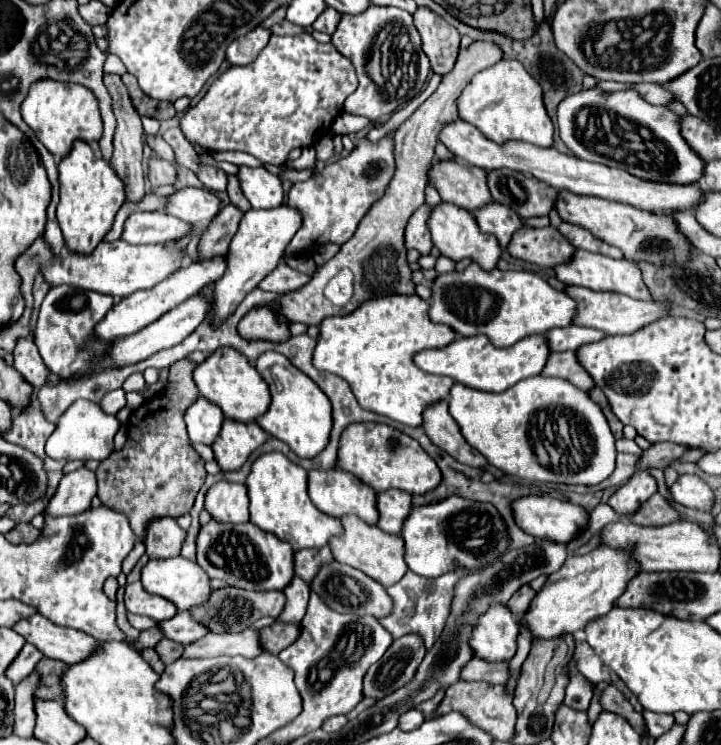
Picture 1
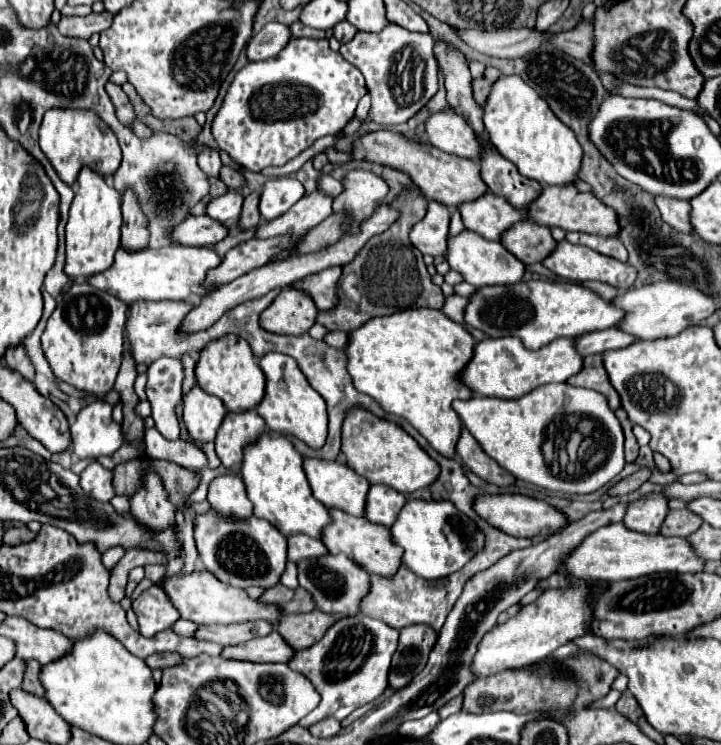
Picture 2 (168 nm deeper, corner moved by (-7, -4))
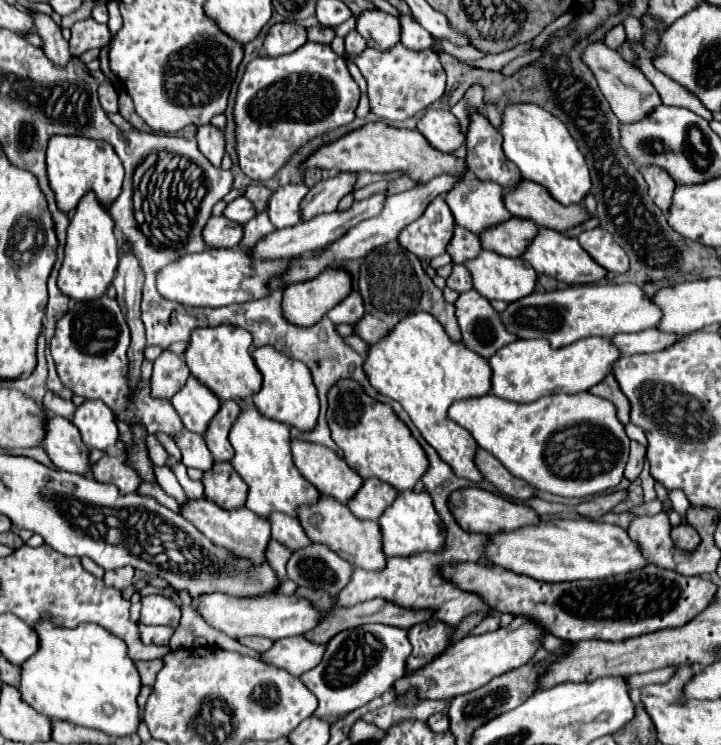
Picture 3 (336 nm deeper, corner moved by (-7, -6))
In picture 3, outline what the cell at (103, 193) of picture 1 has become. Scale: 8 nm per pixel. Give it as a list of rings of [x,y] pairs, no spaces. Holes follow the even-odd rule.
[[[88,191],[80,199],[68,225],[64,261],[58,273],[58,287],[62,289],[62,293],[74,297],[76,301],[90,301],[104,295],[106,287],[114,279],[118,255],[120,251],[118,251],[118,239],[114,235],[114,219],[110,211],[96,199],[96,193]]]

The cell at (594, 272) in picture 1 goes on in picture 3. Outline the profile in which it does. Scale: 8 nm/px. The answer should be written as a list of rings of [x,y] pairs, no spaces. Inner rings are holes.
[[[540,229],[540,233],[536,235],[536,239],[532,241],[532,245],[528,247],[528,251],[522,255],[522,259],[526,259],[536,273],[544,273],[548,277],[554,277],[558,281],[570,283],[570,285],[578,285],[578,283],[598,283],[606,277],[606,269],[600,267],[578,243],[578,239],[570,239],[558,231],[552,229]]]

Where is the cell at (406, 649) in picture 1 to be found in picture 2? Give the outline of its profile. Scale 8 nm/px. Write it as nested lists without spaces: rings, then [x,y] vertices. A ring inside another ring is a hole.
[[[412,625],[400,629],[398,649],[392,657],[390,687],[400,689],[408,685],[416,673],[420,673],[428,661],[428,655],[436,643],[438,633],[428,625]]]

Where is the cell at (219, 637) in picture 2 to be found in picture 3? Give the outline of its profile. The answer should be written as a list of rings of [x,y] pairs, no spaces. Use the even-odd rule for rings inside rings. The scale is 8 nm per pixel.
[[[240,637],[238,643],[254,649],[254,651],[258,651],[258,653],[266,651],[268,647],[272,647],[272,641],[270,641],[270,639],[264,639],[264,637]]]

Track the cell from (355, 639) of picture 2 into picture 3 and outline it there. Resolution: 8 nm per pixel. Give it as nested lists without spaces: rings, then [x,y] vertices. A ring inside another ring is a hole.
[[[364,625],[342,631],[326,643],[324,659],[312,669],[300,675],[304,685],[316,695],[316,717],[342,717],[350,711],[366,705],[388,691],[400,677],[404,677],[406,657],[412,647],[406,637],[406,629],[390,625]]]

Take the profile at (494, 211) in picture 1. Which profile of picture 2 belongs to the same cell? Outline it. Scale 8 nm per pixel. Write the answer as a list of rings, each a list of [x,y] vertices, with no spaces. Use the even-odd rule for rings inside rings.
[[[486,191],[474,201],[458,205],[458,211],[468,231],[474,231],[490,241],[500,241],[500,235],[524,217],[520,209],[508,203],[508,199],[496,197],[490,191]]]

